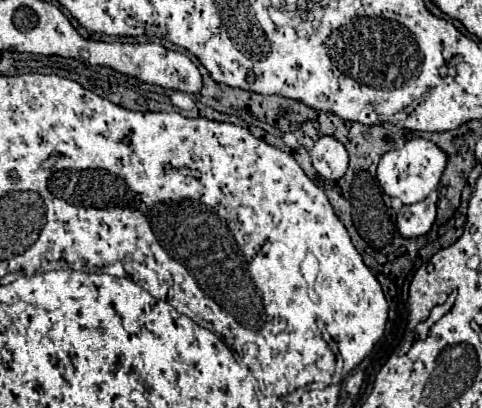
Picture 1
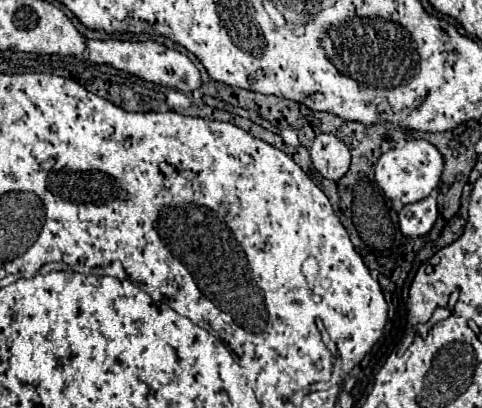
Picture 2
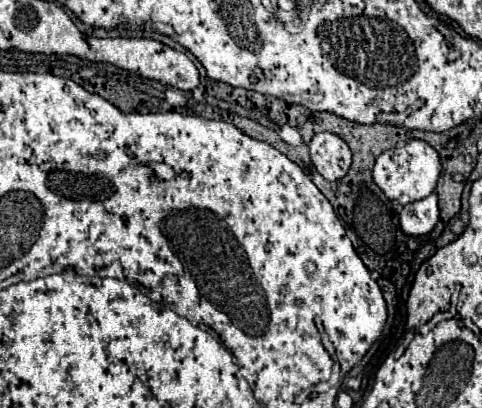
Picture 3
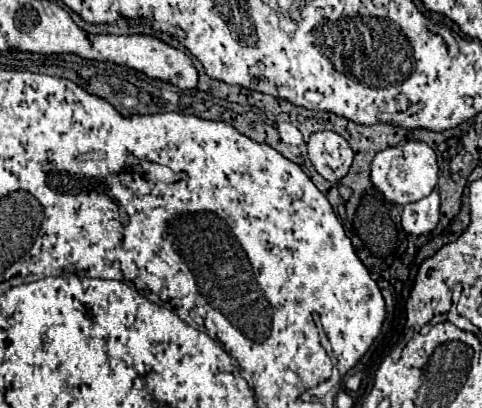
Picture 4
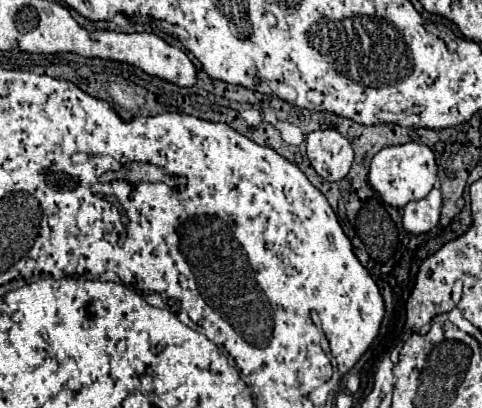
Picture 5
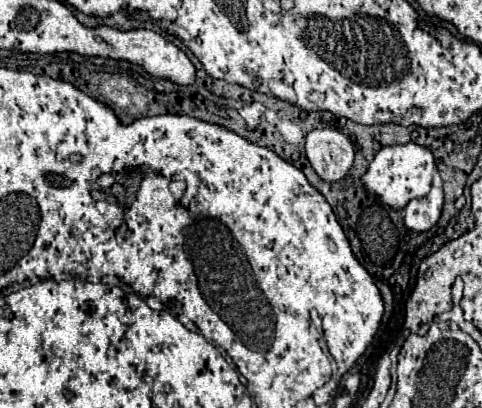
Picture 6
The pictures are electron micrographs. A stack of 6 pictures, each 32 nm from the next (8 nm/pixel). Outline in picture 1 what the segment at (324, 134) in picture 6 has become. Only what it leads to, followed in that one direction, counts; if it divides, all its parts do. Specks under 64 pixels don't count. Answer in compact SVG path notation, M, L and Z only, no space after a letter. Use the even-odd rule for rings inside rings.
M320 136L310 152L312 166L326 180L338 180L348 170L348 150L332 136Z

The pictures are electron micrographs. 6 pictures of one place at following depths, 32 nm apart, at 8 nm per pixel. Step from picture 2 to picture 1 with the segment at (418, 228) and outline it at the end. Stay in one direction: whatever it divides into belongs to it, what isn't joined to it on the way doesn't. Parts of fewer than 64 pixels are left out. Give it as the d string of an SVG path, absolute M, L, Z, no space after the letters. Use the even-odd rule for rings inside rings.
M426 198L422 202L402 206L402 210L398 212L398 230L405 238L424 236L432 228L434 220L436 220L436 202Z

